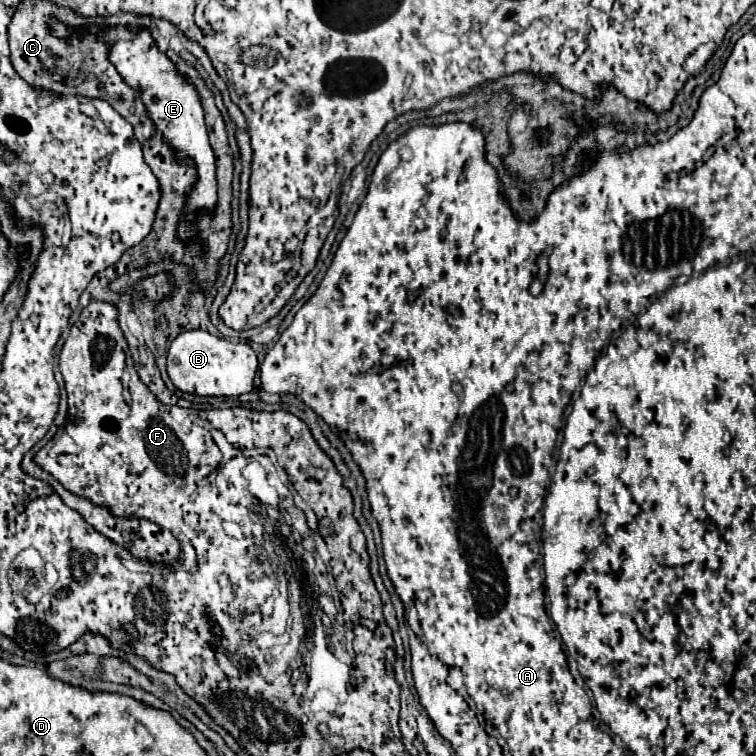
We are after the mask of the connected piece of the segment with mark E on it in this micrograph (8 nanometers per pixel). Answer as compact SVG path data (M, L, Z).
M123 26L117 28L109 28L101 40L111 42L111 54L109 60L115 64L117 72L123 76L123 80L127 84L131 84L133 88L139 88L143 94L143 102L149 110L151 120L155 122L157 130L163 134L163 138L177 150L177 156L189 156L193 158L197 172L199 172L199 180L195 184L195 188L189 192L187 196L187 216L185 220L179 224L179 236L183 240L193 238L195 236L195 228L191 226L195 212L199 208L207 208L213 210L215 202L217 202L217 180L215 180L215 156L213 150L209 146L209 138L207 138L207 128L205 128L205 120L203 120L203 108L199 102L199 94L195 90L193 84L189 84L173 66L173 62L161 54L157 50L157 46L153 44L153 38L147 30L141 30L137 34L129 32Z

